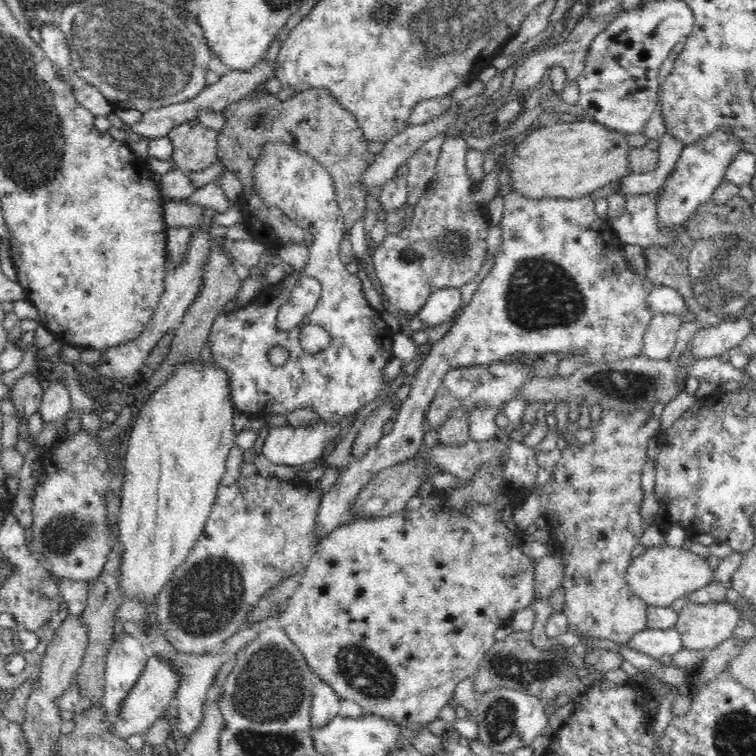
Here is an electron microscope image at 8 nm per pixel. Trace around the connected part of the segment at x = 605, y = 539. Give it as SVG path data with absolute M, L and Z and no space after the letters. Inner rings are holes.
M603 410L597 425L590 424L593 440L580 447L569 447L555 465L553 475L542 487L541 514L547 521L550 543L561 559L564 578L565 605L563 613L568 617L569 630L594 639L608 639L626 645L639 632L647 629L646 604L630 591L626 570L634 557L633 549L640 545L640 538L647 525L642 519L644 491L640 483L642 468L646 464L648 441L658 436L660 415L652 410L636 410L632 414L620 414L615 410Z

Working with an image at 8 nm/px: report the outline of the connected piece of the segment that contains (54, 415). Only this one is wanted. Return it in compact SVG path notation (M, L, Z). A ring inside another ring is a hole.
M58 378L43 392L39 406L40 418L43 418L43 424L58 424L66 422L72 410L67 386L62 378Z

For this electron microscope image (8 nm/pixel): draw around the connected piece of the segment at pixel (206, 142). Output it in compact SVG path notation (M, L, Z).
M192 119L170 129L167 134L170 139L172 151L172 165L174 169L201 172L211 164L218 161L218 131L208 128Z

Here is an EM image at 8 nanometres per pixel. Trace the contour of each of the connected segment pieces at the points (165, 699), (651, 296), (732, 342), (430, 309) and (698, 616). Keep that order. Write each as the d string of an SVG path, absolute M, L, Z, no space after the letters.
M158 655L150 657L134 688L124 698L120 714L116 718L112 718L110 731L114 731L116 735L124 737L124 739L137 734L143 736L159 718L165 715L164 712L169 709L169 706L175 704L178 686L180 686L178 671L166 659L162 659Z
M654 285L647 290L648 306L654 314L676 314L681 316L683 321L692 321L693 324L700 324L698 319L690 313L688 303L682 299L682 295L667 286Z
M749 316L734 321L724 321L709 328L700 328L695 338L689 342L688 350L697 361L730 352L753 334L752 328Z
M438 289L430 295L428 302L424 303L416 317L422 324L434 327L452 319L453 314L462 307L462 302L460 289Z
M690 602L679 612L676 627L686 649L716 648L740 628L740 612L733 602Z

